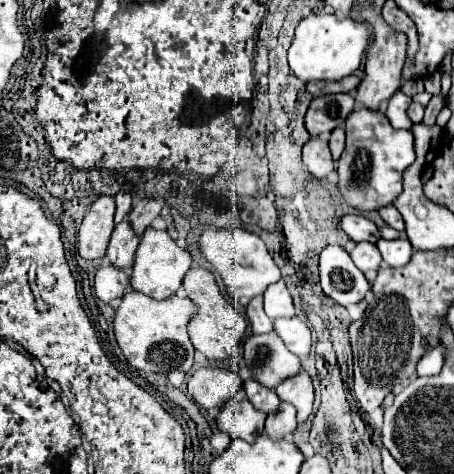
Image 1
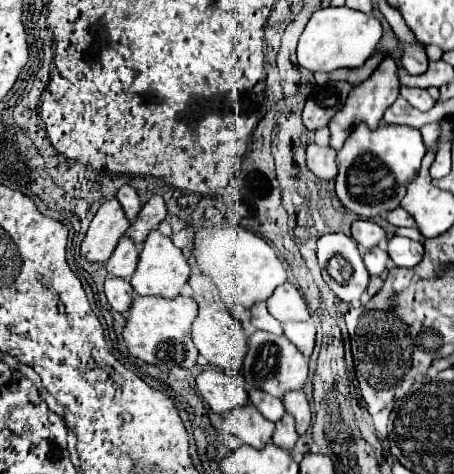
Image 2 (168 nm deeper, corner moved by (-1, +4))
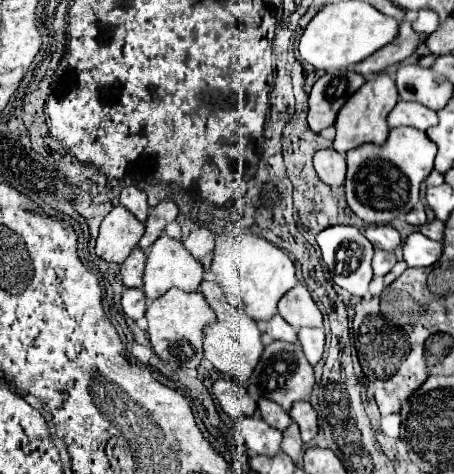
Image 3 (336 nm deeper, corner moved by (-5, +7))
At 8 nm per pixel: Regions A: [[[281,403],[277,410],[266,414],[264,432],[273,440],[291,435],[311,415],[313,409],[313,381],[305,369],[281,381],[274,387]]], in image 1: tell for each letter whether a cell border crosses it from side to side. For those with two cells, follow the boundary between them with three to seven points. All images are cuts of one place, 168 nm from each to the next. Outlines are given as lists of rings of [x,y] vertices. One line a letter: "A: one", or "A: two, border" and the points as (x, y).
A: two, border (281, 401), (288, 401), (293, 405), (295, 418), (298, 423)

